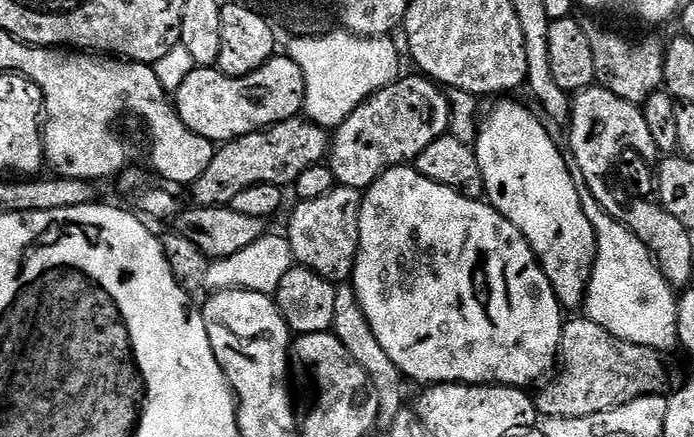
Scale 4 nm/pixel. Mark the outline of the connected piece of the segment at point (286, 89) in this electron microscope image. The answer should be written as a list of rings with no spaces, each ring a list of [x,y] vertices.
[[[287,54],[273,55],[271,60],[249,76],[227,76],[215,66],[197,67],[175,92],[174,103],[176,113],[182,118],[182,122],[186,122],[186,126],[190,126],[190,130],[194,130],[194,134],[213,142],[227,142],[270,128],[278,122],[297,119],[304,112],[304,79],[300,67]]]

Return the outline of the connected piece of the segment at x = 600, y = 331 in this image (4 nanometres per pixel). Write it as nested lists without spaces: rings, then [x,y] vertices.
[[[579,319],[564,320],[558,371],[543,385],[545,388],[540,393],[535,393],[536,410],[541,417],[586,418],[590,414],[614,410],[643,396],[659,396],[665,391],[668,368],[661,353],[622,338],[614,338],[614,334],[598,326],[598,322]]]

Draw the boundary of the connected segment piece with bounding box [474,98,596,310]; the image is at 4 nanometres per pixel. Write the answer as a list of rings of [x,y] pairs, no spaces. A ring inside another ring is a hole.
[[[516,98],[497,99],[493,103],[497,104],[489,110],[488,117],[485,115],[479,121],[474,147],[484,179],[484,196],[487,203],[500,211],[524,235],[532,252],[540,261],[540,269],[552,283],[561,309],[579,309],[584,302],[584,293],[588,291],[592,267],[596,261],[596,231],[588,217],[586,204],[584,208],[583,202],[580,201],[581,189],[578,187],[577,177],[565,153],[556,149],[551,134],[544,129],[545,121],[535,111],[532,113],[530,109],[523,108],[518,101],[512,99]]]

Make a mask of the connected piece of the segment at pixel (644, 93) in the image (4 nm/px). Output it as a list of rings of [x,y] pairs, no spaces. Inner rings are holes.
[[[592,24],[586,26],[590,38],[596,84],[631,104],[641,105],[654,91],[659,91],[664,83],[665,43],[654,36],[635,45],[626,37],[610,30],[598,30]]]

